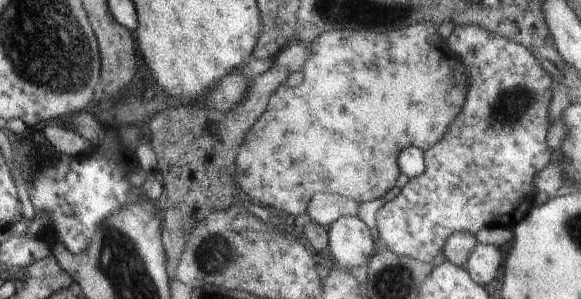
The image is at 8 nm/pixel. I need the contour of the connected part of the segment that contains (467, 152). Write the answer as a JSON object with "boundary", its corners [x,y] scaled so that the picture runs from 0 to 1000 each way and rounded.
{"boundary":[[[797,84],[780,97],[778,110],[768,134],[769,157],[776,157],[787,184],[787,197],[797,211],[797,237],[804,237],[804,318],[800,318],[800,351],[793,365],[793,378],[787,385],[787,398],[773,418],[769,445],[762,452],[762,465],[742,492],[731,512],[731,545],[735,565],[725,592],[704,595],[702,612],[690,629],[690,642],[673,672],[664,676],[647,712],[647,756],[652,776],[654,806],[659,826],[670,829],[683,853],[697,853],[711,860],[726,876],[742,883],[742,873],[761,839],[762,823],[773,786],[780,786],[780,773],[807,773],[806,783],[816,786],[821,773],[831,766],[835,753],[835,726],[838,726],[838,759],[873,763],[881,769],[888,749],[902,736],[912,699],[917,692],[917,672],[923,659],[921,625],[917,625],[917,599],[921,582],[933,565],[938,565],[945,542],[957,522],[957,508],[943,495],[938,475],[943,428],[947,425],[945,398],[941,398],[941,375],[945,371],[950,334],[950,258],[947,244],[914,184],[910,164],[904,164],[900,151],[876,137],[862,117],[842,110],[821,84]]]}

